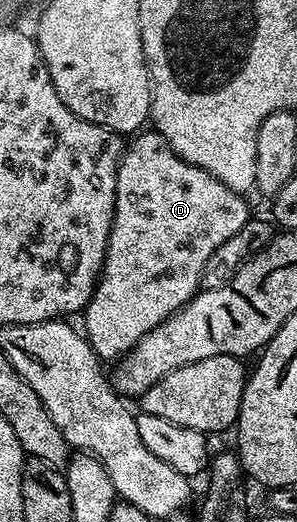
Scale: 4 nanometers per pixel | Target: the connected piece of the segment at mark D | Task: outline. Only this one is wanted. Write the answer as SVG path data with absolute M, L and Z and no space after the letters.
M140 131L126 142L117 167L115 214L103 271L95 285L95 294L81 314L82 332L100 362L118 362L141 338L149 335L153 327L165 323L169 315L185 307L185 303L199 292L209 255L213 255L225 239L233 239L249 219L247 205L243 201L246 201L244 194L234 193L221 183L221 179L209 175L209 171L176 155L161 134Z

